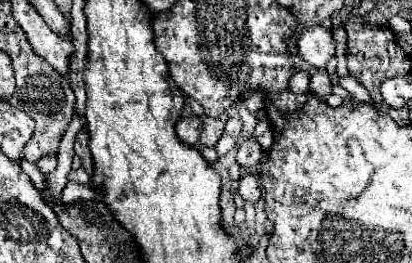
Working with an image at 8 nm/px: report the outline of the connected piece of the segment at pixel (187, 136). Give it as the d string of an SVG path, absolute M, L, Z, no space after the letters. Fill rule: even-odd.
M192 116L192 118L182 118L178 124L176 124L176 134L178 138L188 144L188 146L194 146L200 138L200 132L202 132L202 120L198 116Z

